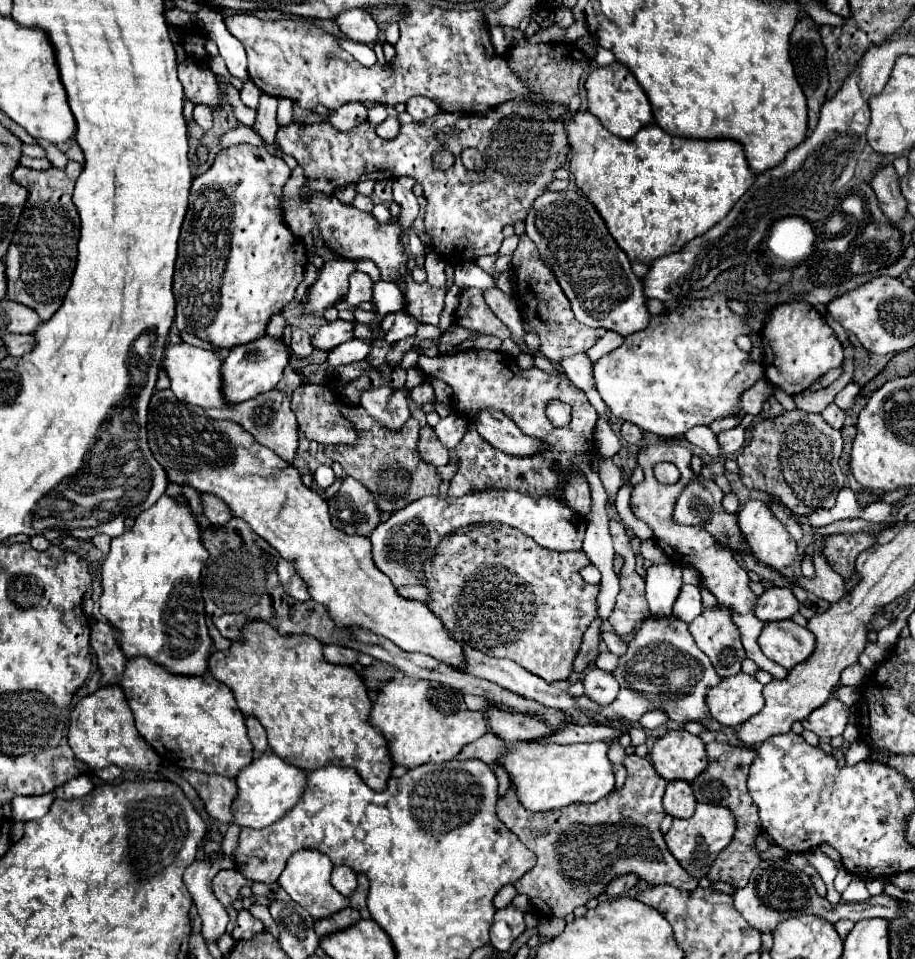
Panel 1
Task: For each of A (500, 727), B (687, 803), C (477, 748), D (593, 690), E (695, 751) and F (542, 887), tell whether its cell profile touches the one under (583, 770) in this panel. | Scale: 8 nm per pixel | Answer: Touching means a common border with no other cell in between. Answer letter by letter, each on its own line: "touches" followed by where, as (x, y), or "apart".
A: touches (516, 741)
B: apart
C: touches (502, 753)
D: apart
E: apart
F: touches (553, 808)

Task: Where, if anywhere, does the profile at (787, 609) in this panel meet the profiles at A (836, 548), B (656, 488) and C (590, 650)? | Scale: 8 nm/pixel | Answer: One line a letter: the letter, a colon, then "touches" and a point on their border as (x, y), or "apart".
A: apart
B: touches (755, 614)
C: apart

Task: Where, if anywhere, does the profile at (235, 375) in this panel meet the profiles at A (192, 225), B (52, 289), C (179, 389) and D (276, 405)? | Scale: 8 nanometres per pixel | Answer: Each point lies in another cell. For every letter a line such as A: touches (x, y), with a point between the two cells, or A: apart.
A: touches (247, 342)
B: apart
C: touches (220, 385)
D: touches (252, 397)

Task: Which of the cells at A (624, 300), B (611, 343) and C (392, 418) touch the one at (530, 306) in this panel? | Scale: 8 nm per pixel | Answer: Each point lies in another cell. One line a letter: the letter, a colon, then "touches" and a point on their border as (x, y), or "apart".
A: touches (560, 286)
B: touches (596, 341)
C: apart

